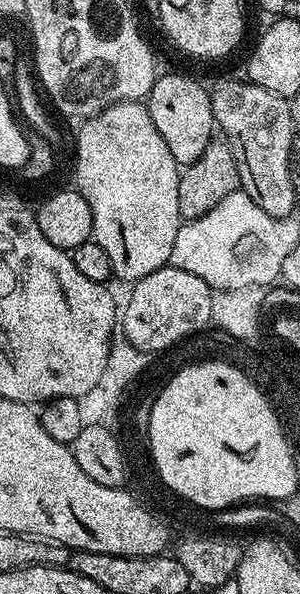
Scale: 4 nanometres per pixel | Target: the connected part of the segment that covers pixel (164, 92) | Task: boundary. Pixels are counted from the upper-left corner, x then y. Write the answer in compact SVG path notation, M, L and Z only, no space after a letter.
M163 74L155 79L153 88L145 99L145 105L157 132L161 132L161 140L169 152L173 152L173 160L180 167L193 164L205 152L205 148L213 140L217 125L211 103L210 89L202 86L195 78L187 74Z

